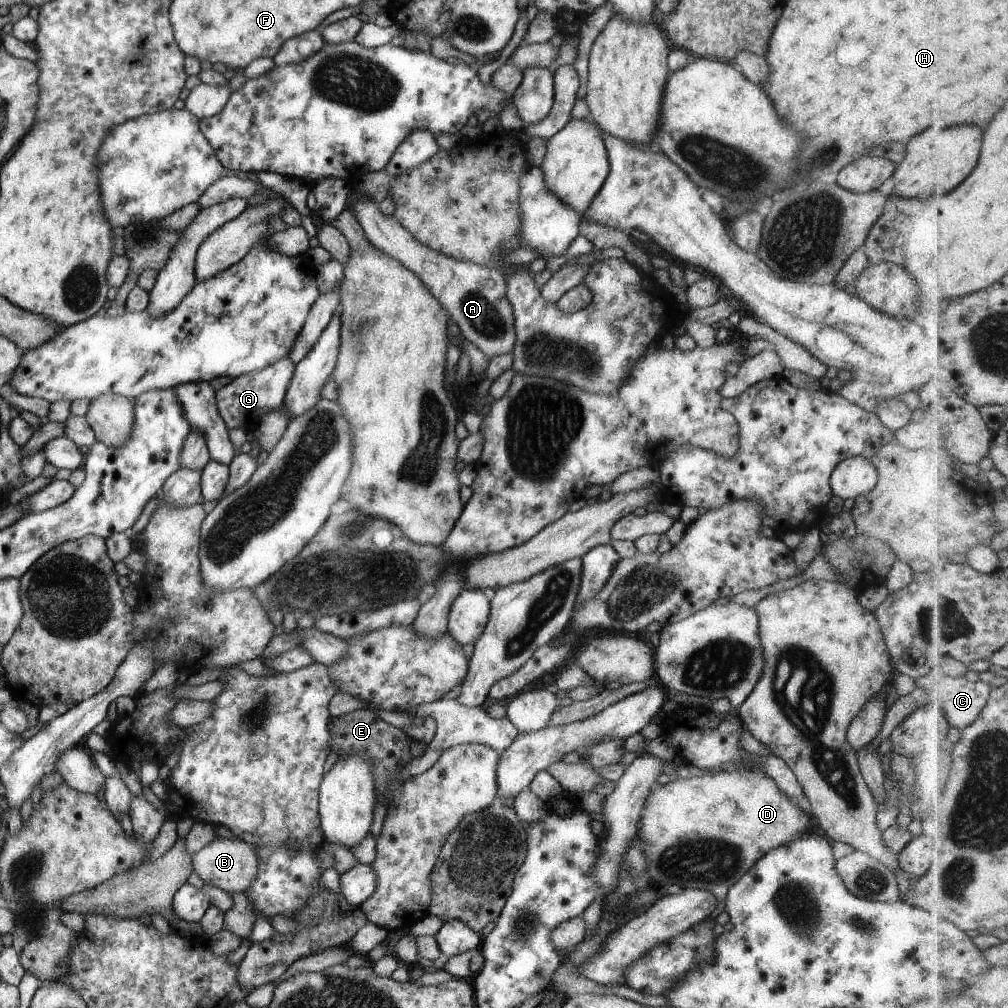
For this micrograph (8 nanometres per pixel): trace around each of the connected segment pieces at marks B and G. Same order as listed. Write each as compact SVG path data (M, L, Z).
M215 837L201 850L192 854L192 872L212 887L228 893L242 893L254 881L257 858L252 846L245 841Z
M288 356L283 357L265 368L240 374L232 378L225 386L218 388L215 391L216 407L227 430L243 428L251 435L262 416L282 406L293 369L294 364L291 359Z

